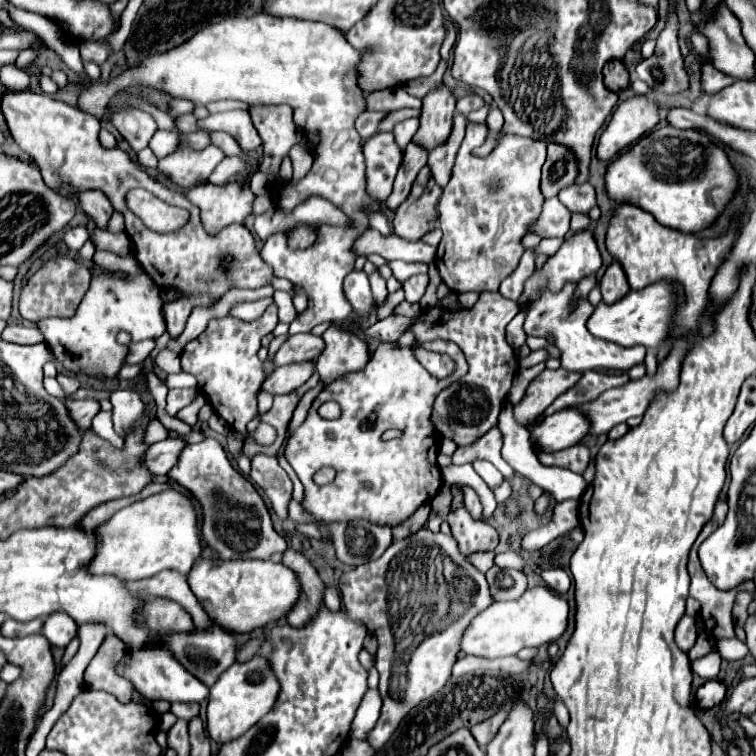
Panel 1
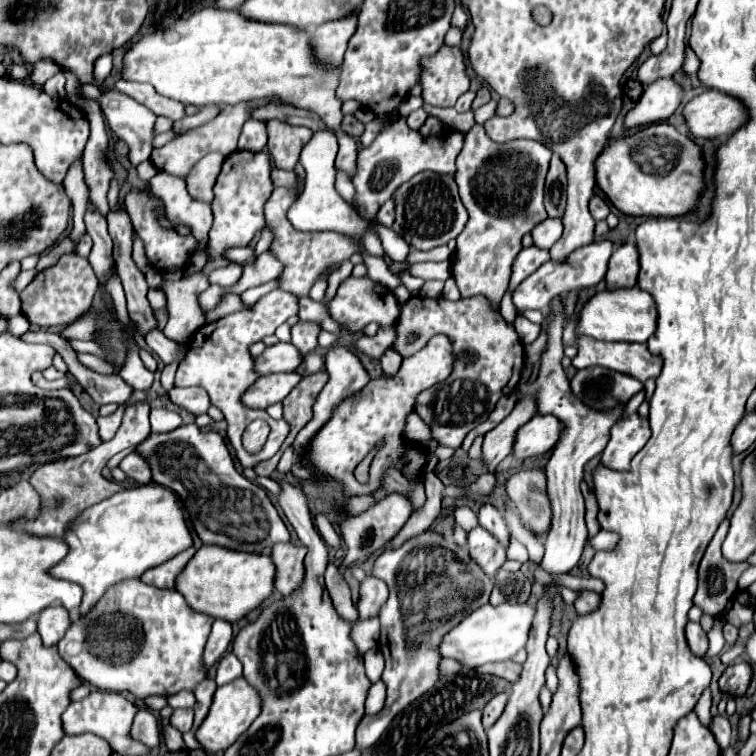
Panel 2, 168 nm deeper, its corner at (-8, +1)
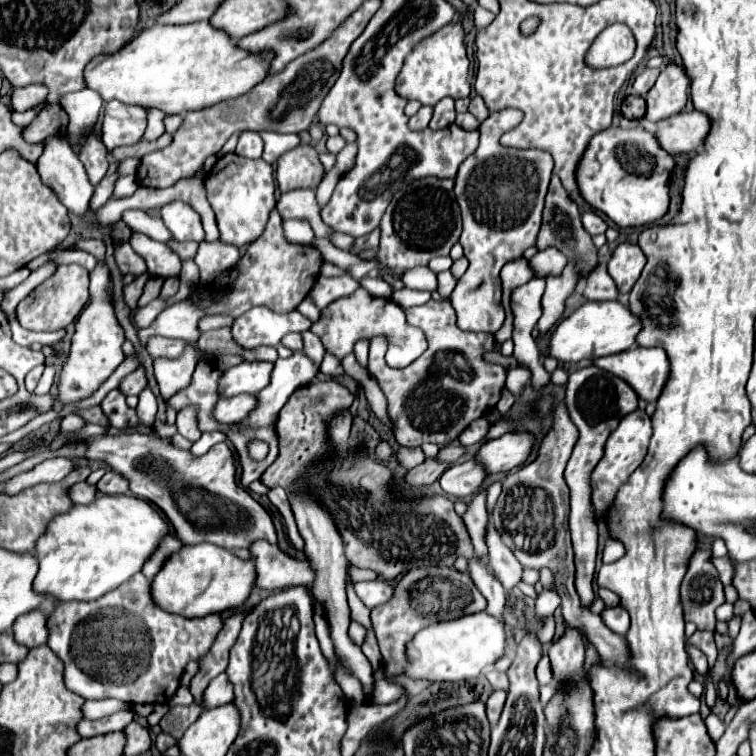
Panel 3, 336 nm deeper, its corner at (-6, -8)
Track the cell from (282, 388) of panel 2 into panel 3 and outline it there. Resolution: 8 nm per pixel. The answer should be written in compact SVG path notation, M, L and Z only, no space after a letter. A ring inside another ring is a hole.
M252 395L220 397L212 411L212 417L216 423L230 425L230 423L238 423L238 421L246 419L254 407L256 407L256 397L252 397Z

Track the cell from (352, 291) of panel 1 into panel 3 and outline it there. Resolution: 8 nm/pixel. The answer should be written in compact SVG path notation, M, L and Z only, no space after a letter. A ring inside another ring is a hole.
M358 289L356 293L342 297L334 303L330 303L324 311L320 321L312 325L312 333L320 337L324 349L332 353L338 359L344 359L354 351L356 341L360 339L374 339L374 337L386 337L388 351L386 351L386 363L390 367L406 367L414 359L418 359L426 351L426 337L420 329L406 323L406 313L400 305L396 305L392 299L378 299L372 297L366 289Z

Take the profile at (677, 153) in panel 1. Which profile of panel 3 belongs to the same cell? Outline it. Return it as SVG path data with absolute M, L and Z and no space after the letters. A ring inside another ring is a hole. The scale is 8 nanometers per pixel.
M608 127L594 135L582 153L576 183L582 199L602 211L618 227L640 227L658 221L668 211L668 179L672 169L674 157L658 145L652 133L642 127Z

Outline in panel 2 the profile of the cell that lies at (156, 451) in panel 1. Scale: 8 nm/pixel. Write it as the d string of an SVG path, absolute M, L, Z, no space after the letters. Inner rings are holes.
M136 452L128 454L120 462L120 468L126 472L126 476L130 480L136 480L140 484L152 482L152 470L148 470L148 462L144 462L144 458L140 458L140 454L136 454Z

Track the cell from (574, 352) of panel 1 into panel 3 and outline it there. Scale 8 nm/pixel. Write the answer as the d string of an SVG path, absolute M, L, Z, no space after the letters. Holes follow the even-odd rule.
M632 347L618 355L594 359L594 365L624 379L648 403L660 397L670 373L670 363L662 347Z

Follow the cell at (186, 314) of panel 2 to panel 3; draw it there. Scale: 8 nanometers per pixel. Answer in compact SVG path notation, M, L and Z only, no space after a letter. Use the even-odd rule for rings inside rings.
M236 153L222 155L204 179L208 201L216 213L220 239L242 247L258 239L266 227L270 211L276 207L274 169L264 159L246 159Z

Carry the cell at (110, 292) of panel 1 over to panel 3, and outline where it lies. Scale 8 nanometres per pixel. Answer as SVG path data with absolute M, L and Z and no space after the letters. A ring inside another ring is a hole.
M186 347L178 359L154 359L154 375L160 385L164 399L170 399L176 391L182 391L190 385L192 373L196 367L196 349Z

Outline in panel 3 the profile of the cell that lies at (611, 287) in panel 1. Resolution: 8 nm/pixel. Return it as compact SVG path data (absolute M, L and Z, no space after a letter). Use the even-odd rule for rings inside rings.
M620 243L608 261L608 273L618 283L622 295L630 293L632 285L638 281L642 267L646 265L646 255L634 243Z

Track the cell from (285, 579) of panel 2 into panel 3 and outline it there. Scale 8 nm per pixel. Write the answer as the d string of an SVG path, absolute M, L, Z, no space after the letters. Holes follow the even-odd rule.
M258 541L250 547L250 559L256 565L256 585L276 591L292 585L311 585L314 571L308 561L298 561L286 555L278 545Z

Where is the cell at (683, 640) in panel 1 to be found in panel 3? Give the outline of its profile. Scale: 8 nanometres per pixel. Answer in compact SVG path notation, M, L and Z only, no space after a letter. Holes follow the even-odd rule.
M688 647L688 653L690 653L690 659L692 659L692 665L694 665L694 669L698 671L698 675L706 675L708 673L708 663L706 663L706 655L700 651L700 649L696 649L696 647Z

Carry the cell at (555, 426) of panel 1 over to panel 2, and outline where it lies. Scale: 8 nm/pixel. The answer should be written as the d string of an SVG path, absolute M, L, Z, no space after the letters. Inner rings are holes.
M552 414L534 416L516 432L514 456L528 458L550 452L560 440L560 430L564 430L564 424L558 418L552 418Z

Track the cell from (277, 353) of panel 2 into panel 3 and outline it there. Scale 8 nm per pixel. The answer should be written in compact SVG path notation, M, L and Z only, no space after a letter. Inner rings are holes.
M244 361L234 365L222 373L222 379L218 381L218 393L222 397L234 397L240 393L256 395L270 383L270 371L272 365L266 361Z

